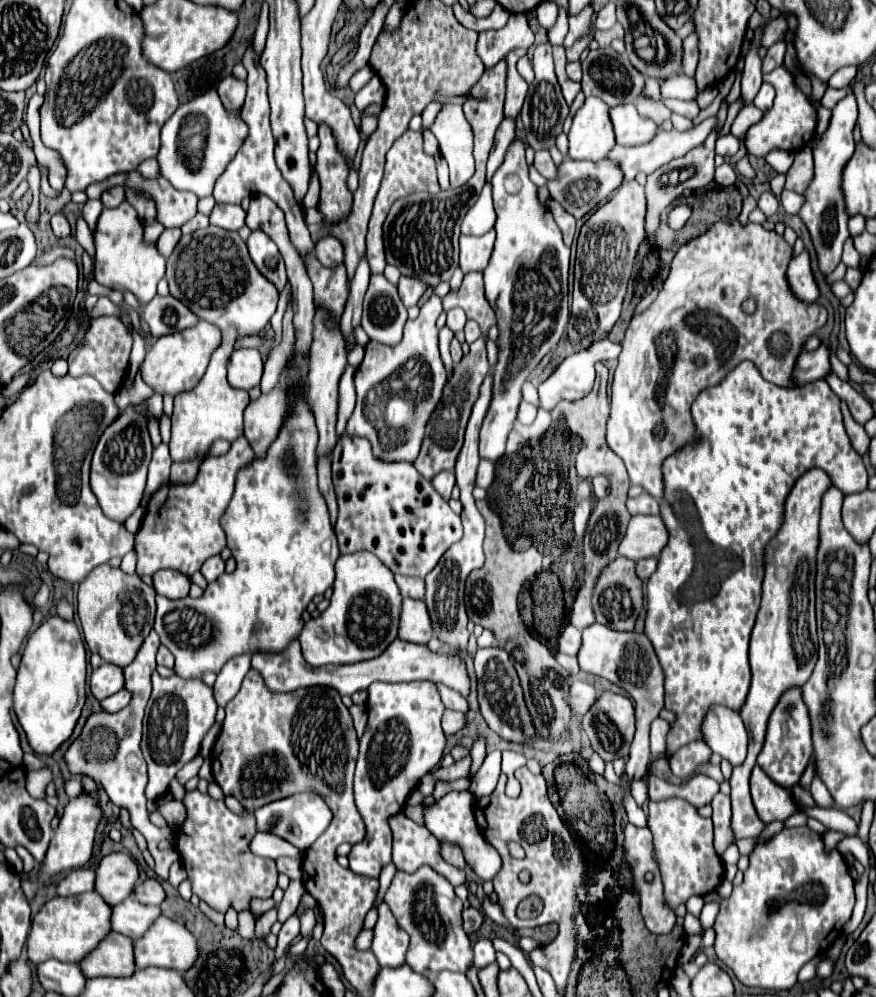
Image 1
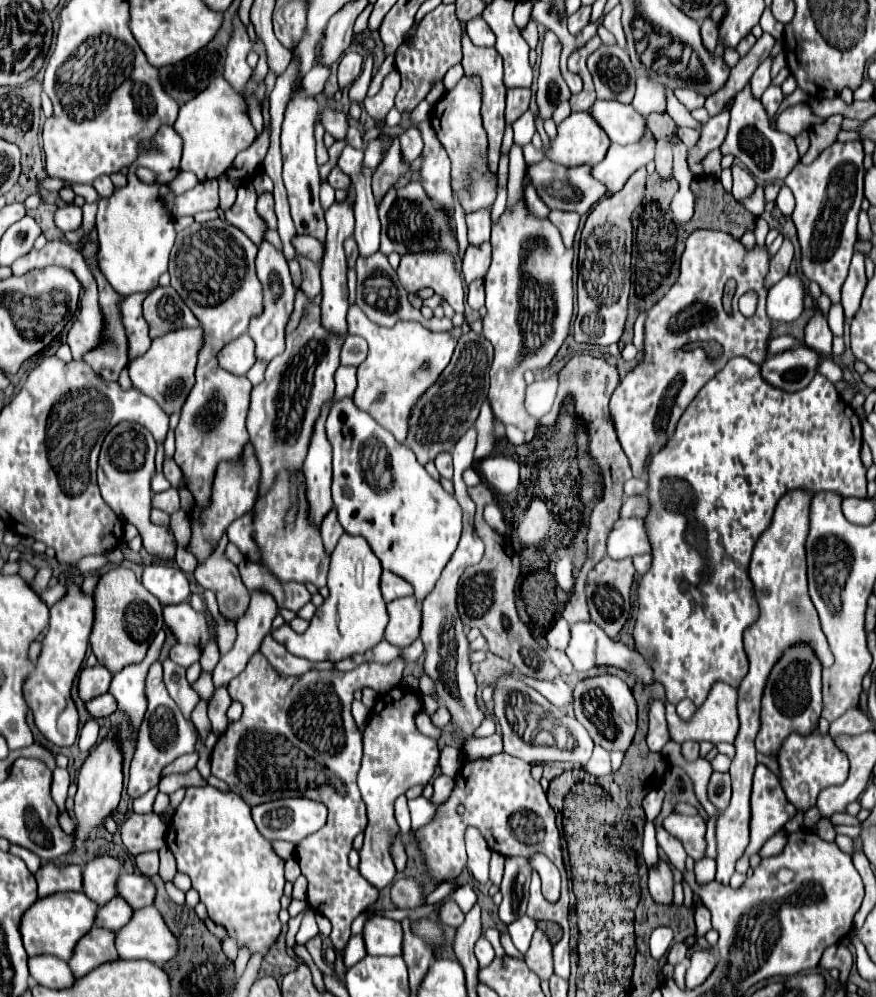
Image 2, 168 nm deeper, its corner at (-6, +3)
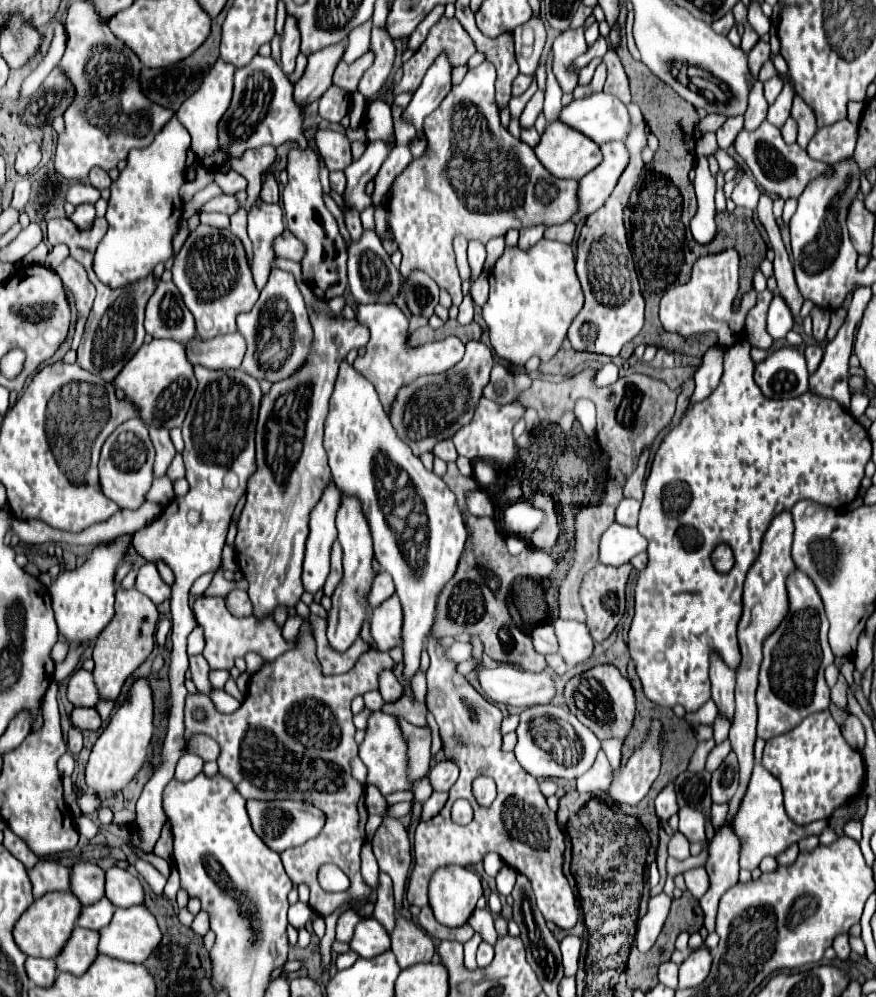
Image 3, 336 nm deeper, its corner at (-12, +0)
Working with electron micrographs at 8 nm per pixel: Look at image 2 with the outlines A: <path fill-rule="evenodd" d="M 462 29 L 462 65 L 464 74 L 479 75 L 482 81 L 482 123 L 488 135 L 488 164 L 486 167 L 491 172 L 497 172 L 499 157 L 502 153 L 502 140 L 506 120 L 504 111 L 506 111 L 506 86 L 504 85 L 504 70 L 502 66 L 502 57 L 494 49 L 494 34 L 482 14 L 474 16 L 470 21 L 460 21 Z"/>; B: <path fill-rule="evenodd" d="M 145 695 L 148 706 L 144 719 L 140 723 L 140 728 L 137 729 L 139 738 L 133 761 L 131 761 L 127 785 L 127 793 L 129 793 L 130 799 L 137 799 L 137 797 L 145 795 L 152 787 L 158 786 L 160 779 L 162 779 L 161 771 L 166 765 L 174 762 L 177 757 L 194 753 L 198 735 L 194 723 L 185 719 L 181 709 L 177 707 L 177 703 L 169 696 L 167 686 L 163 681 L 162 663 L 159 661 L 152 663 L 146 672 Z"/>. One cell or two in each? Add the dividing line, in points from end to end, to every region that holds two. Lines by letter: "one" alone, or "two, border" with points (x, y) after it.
A: two, border (466, 22), (465, 29), (468, 37), (475, 44), (493, 47)
B: one

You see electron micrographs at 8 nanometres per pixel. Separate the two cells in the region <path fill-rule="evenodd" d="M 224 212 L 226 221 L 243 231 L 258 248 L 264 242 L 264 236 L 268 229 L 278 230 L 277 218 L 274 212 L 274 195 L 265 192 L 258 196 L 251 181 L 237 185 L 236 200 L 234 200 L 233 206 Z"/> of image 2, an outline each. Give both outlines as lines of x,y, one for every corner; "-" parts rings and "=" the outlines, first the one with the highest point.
251,181
239,183
236,200
229,210
224,211
224,216
228,223
243,231
250,241
253,241
259,248
264,242
268,225
257,213
257,200
258,194
=
269,192
261,193
257,200
257,213
265,220
268,229
278,230
277,218
274,212
274,195

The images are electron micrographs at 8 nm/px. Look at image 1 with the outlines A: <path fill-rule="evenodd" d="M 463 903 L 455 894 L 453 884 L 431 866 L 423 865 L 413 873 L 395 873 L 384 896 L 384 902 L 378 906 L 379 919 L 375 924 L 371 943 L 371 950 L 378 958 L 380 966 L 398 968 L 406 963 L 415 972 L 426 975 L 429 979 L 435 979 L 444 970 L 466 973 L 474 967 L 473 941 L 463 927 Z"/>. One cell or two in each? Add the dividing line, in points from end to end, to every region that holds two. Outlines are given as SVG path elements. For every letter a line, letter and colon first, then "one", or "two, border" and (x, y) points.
A: two, border (384, 900), (396, 923), (409, 938), (408, 950), (405, 956), (406, 962)

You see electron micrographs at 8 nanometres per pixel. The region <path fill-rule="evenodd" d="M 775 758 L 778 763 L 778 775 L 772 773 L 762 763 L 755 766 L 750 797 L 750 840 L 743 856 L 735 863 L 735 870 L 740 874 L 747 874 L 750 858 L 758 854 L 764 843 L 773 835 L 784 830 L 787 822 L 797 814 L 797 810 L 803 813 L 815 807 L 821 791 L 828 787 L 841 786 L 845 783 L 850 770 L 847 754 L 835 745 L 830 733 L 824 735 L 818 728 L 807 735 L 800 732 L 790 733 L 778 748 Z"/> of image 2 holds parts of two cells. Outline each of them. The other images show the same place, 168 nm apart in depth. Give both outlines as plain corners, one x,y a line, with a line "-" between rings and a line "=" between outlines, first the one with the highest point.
818,728
807,735
800,732
790,733
778,748
775,758
778,763
778,782
782,791
789,803
802,813
816,806
821,791
845,783
850,770
847,754
835,745
830,733
824,735
=
758,763
755,766
755,771
752,780
752,790
750,797
751,806
751,820
749,820
750,840
743,852
743,856
737,860
735,870
738,873
747,874
747,870
750,868
750,858
760,852
760,849
764,847
764,843
769,840
773,835
776,835
778,831
784,830
788,821
791,821
797,814
797,810
794,805
789,803
786,799
784,791
780,782
778,782
778,775
772,773
769,768
762,763

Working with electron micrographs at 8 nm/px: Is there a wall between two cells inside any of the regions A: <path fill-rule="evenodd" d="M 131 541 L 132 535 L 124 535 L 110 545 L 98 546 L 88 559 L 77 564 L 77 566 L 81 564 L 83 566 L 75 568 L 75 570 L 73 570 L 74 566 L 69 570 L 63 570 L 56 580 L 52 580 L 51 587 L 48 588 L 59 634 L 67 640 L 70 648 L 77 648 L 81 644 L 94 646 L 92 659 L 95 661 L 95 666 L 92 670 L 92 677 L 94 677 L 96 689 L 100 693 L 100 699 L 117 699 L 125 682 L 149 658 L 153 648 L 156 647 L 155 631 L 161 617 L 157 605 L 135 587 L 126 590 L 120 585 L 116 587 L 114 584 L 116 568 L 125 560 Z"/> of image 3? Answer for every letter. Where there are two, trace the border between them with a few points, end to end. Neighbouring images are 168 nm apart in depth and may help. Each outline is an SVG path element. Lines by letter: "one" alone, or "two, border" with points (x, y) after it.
A: two, border (116, 587), (113, 604), (114, 613), (95, 638), (93, 645)

